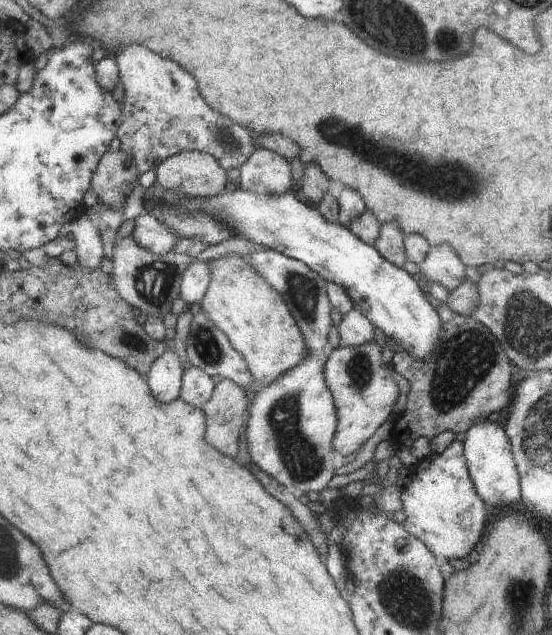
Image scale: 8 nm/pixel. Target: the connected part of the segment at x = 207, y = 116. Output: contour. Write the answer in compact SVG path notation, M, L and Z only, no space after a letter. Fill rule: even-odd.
M137 43L126 46L114 56L120 70L120 81L126 91L123 121L118 132L118 139L121 142L121 150L134 157L141 173L156 170L162 162L180 152L194 150L215 156L226 171L233 167L240 169L259 147L257 138L247 128L208 105L208 101L200 93L200 84L196 77L180 64L157 55L156 52Z

